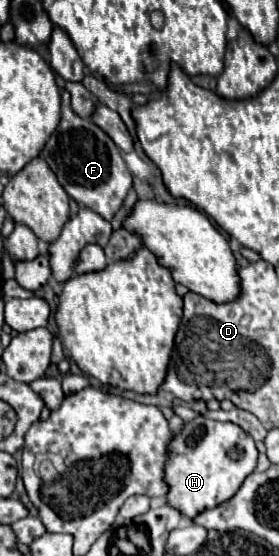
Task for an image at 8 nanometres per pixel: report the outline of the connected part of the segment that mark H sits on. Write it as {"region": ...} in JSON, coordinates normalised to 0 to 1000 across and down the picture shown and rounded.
{"region":[[[710,746],[688,757],[667,757],[659,768],[616,782],[602,797],[602,826],[588,840],[588,865],[602,872],[595,905],[674,933],[824,901],[846,890],[846,879],[875,862],[918,844],[925,811],[853,764],[767,757],[738,746]]]}

